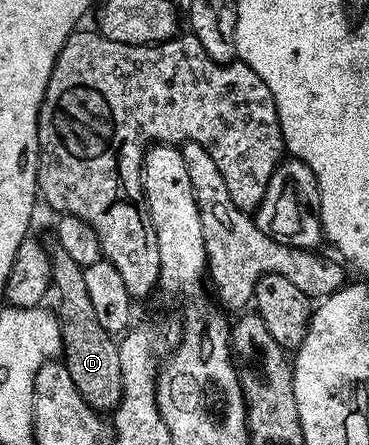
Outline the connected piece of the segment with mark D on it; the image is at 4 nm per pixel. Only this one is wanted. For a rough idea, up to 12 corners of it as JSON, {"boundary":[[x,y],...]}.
{"boundary":[[47,243],[62,361],[97,412],[124,394],[84,267]]}

